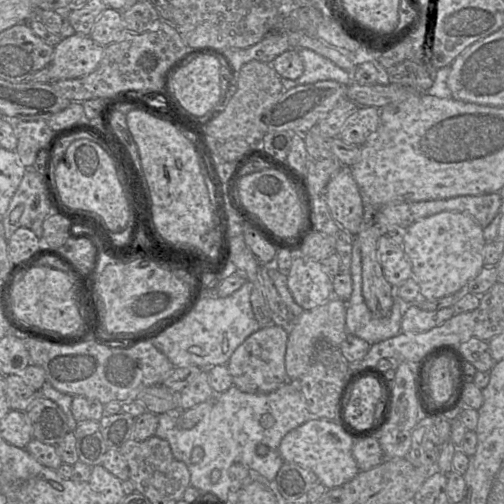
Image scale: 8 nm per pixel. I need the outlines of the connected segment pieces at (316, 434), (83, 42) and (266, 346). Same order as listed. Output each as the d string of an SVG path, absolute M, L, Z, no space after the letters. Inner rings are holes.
M312 418L290 431L281 441L279 453L284 462L298 464L316 474L327 489L341 487L350 482L359 472L352 455L354 442L334 420Z
M75 33L54 47L49 64L51 82L89 75L99 65L104 48L90 36Z
M276 324L261 327L252 333L234 351L226 365L233 385L246 393L266 394L290 382L285 369L287 342L288 331Z

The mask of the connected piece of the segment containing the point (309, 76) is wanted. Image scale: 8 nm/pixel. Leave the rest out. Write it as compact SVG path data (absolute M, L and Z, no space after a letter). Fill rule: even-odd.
M299 49L298 54L303 62L303 74L296 80L281 78L284 90L319 81L336 81L343 85L351 84L351 72L348 72L325 57L309 49Z

